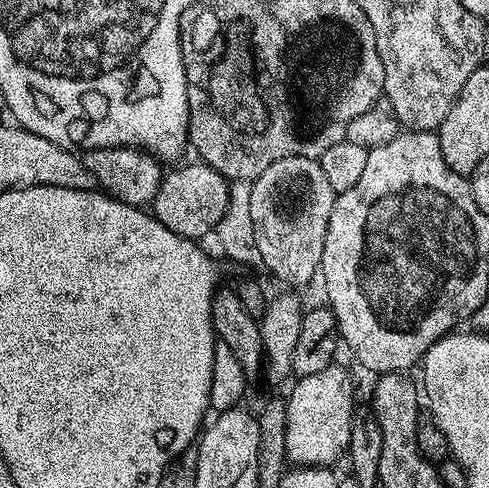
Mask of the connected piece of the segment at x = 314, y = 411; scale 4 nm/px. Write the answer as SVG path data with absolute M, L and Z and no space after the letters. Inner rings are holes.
M338 365L321 369L321 373L309 373L294 380L291 396L286 396L287 420L285 421L285 453L288 464L295 467L331 467L344 458L351 436L351 379Z

